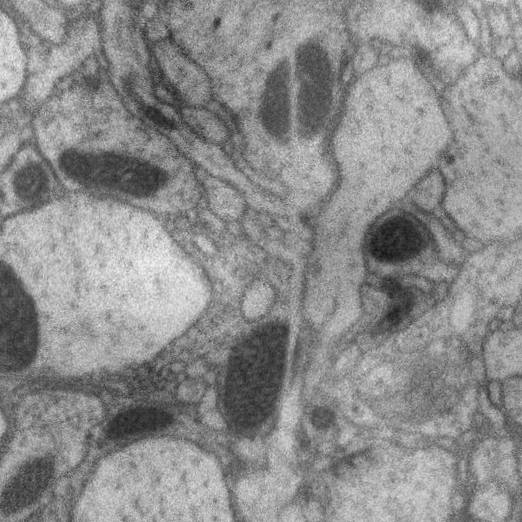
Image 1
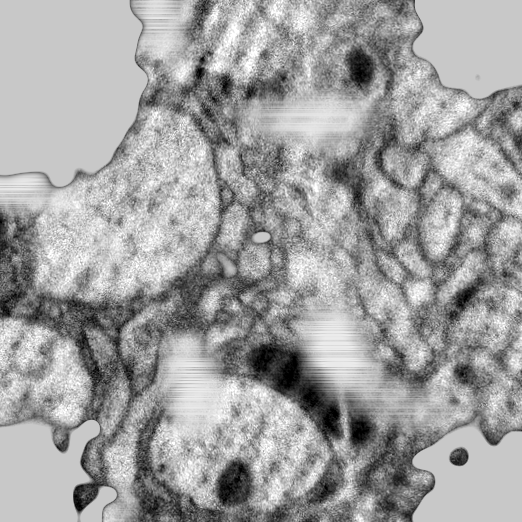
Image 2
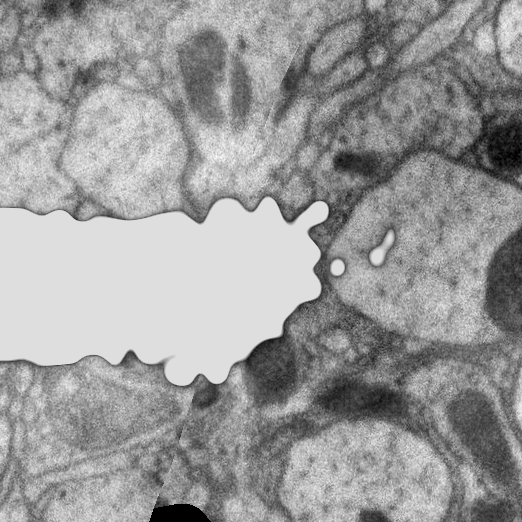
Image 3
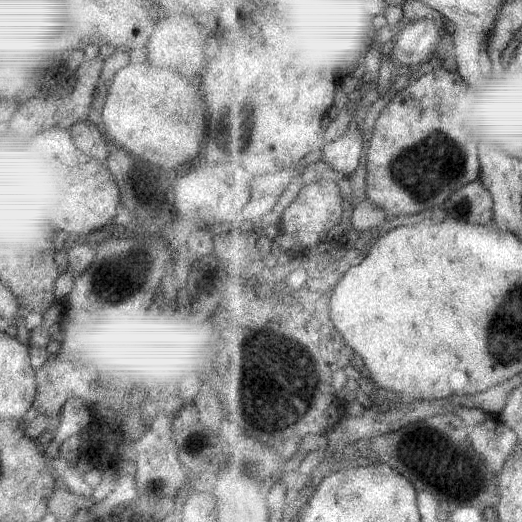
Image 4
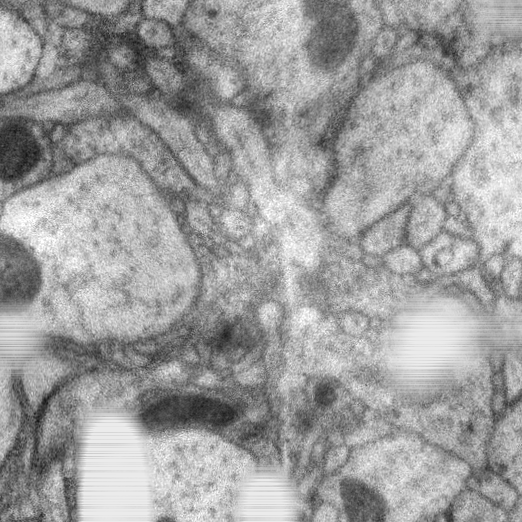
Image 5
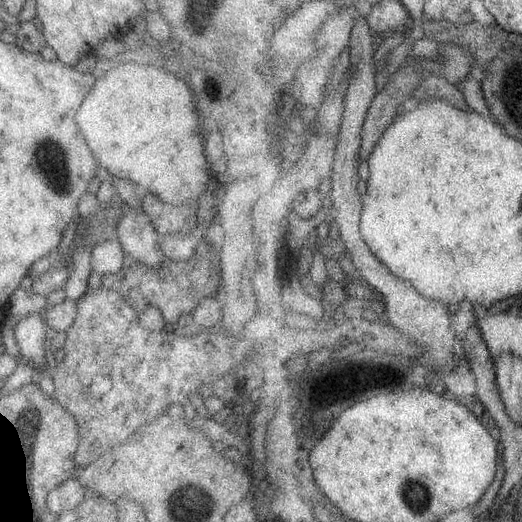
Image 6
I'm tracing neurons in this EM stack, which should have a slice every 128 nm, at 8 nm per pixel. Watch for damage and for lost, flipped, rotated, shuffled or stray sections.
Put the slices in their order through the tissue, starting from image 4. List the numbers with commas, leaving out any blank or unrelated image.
4, 1, 3, 5, 6, 2

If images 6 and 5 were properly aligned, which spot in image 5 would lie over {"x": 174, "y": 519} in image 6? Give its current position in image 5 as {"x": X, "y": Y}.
{"x": 393, "y": 520}

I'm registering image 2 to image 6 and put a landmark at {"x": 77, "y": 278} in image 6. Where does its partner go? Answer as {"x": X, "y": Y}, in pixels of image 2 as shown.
{"x": 511, "y": 222}

